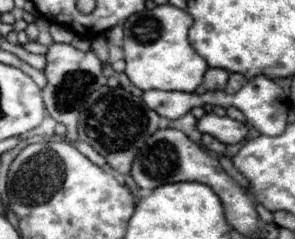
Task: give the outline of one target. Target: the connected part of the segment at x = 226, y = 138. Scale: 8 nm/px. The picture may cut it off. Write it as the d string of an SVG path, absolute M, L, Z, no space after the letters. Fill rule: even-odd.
M208 112L204 118L198 120L198 130L204 132L204 134L210 134L214 138L218 138L220 142L224 144L238 144L238 142L244 142L250 128L248 124L242 124L238 120L232 120L228 116L220 118L212 112Z

